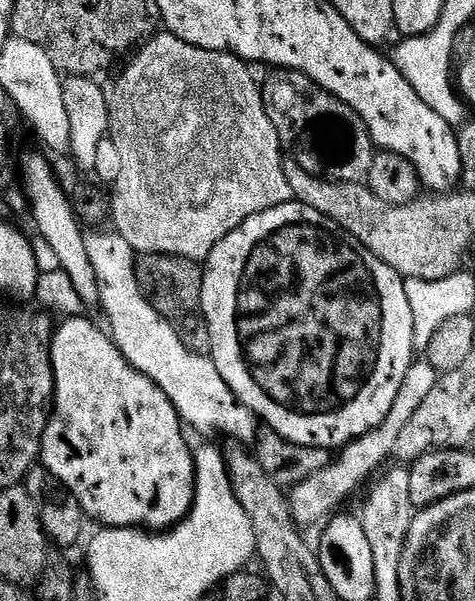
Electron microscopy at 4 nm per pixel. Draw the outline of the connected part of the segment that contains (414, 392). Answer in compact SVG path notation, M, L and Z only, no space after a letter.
M413 362L411 369L407 369L407 377L403 377L403 389L399 389L399 397L395 397L395 405L391 405L391 413L383 417L381 424L368 431L363 437L352 439L348 445L336 452L335 458L329 462L327 469L319 469L319 473L311 473L307 481L295 485L288 492L289 508L293 520L297 523L297 530L309 540L310 544L320 544L321 535L327 529L330 519L344 508L341 506L361 486L364 488L390 462L395 441L399 441L399 432L405 428L407 421L411 421L412 415L419 410L419 405L423 405L423 401L430 396L431 389L435 389L438 378L439 372L430 363Z

